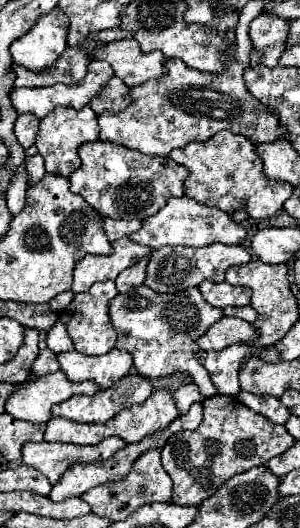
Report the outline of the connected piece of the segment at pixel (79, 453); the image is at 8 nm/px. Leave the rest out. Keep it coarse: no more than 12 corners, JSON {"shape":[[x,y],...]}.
{"shape":[[109,437],[99,445],[25,443],[21,465],[51,485],[73,463],[97,463],[125,447]]}

